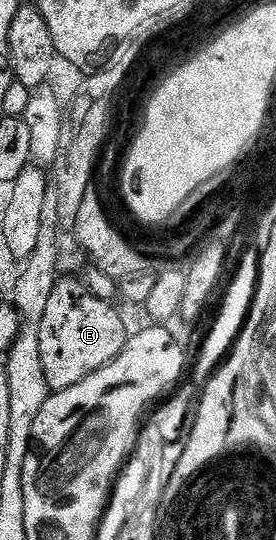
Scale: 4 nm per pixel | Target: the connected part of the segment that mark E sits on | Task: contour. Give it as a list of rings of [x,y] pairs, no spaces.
[[[79,278],[57,279],[46,313],[42,313],[38,333],[38,353],[42,353],[42,369],[46,372],[49,392],[78,385],[78,381],[90,377],[90,373],[98,373],[98,369],[110,365],[110,361],[124,352],[130,331],[124,328],[124,319],[114,308],[111,302],[92,296]]]

